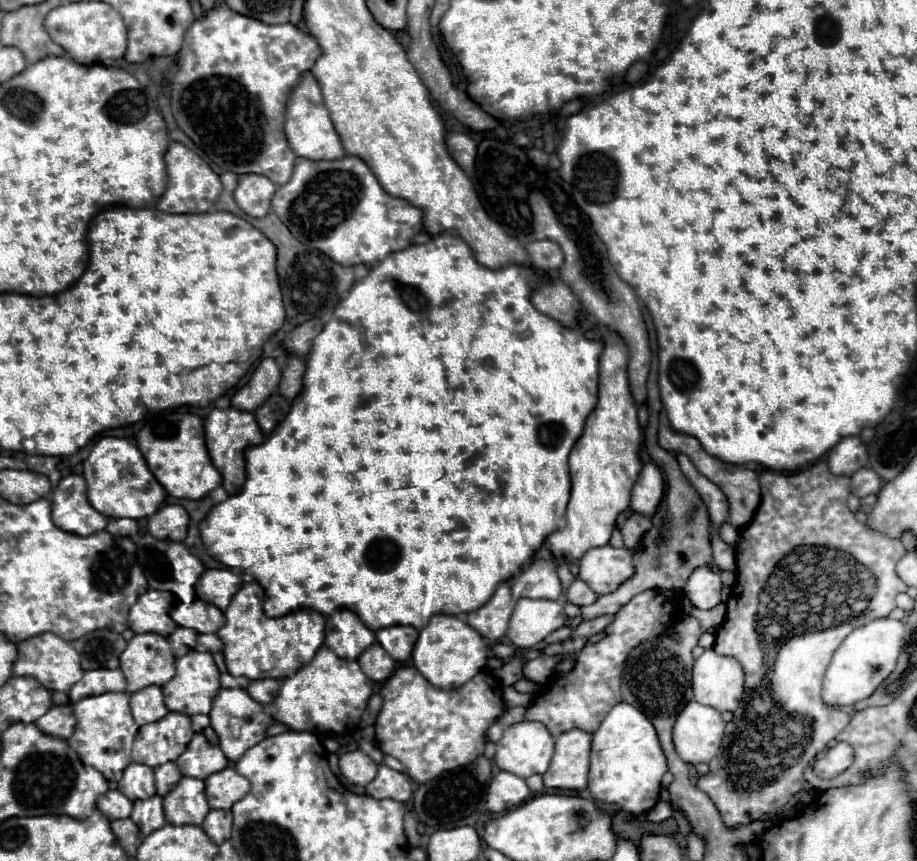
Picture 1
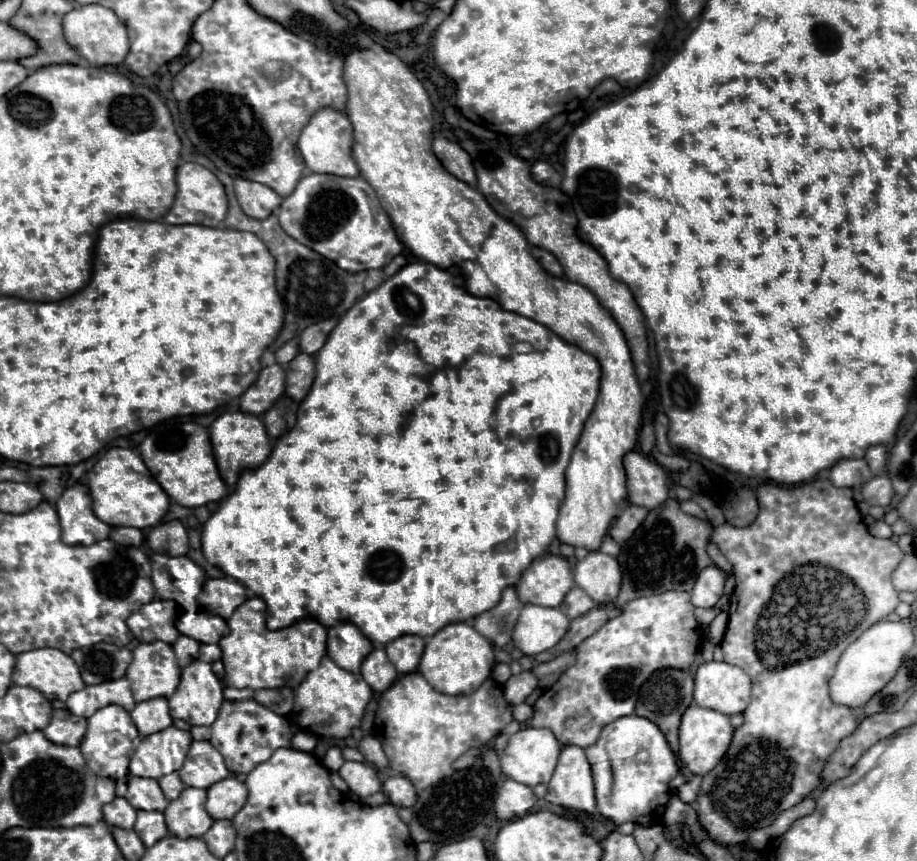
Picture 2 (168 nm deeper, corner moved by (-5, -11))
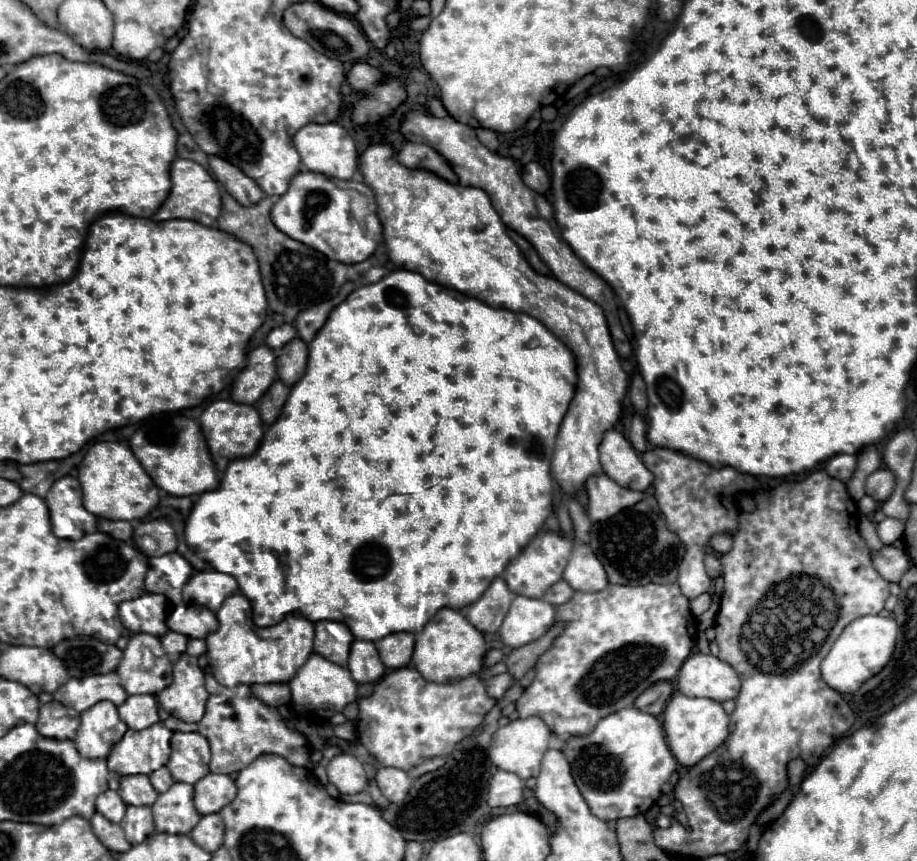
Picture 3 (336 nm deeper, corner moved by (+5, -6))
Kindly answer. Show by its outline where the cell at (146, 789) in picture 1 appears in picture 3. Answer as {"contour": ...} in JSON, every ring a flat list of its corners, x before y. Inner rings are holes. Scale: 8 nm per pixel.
{"contour":[[148,775,120,777,118,793,120,793,120,797,126,805,152,805,158,797,158,793,152,787]]}

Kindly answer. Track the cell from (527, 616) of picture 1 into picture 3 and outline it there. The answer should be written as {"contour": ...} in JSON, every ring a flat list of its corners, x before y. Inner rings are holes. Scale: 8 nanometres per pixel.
{"contour":[[516,597,500,625,500,639,504,645,516,649,540,639,554,625,554,605,542,599]]}

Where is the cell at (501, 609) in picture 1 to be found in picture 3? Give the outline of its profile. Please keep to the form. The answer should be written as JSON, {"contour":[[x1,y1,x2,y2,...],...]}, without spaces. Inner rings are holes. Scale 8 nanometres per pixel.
{"contour":[[496,577,484,595,470,605,468,621,482,633,496,633,504,621,504,615,510,609,510,603,516,595,504,585,502,577]]}

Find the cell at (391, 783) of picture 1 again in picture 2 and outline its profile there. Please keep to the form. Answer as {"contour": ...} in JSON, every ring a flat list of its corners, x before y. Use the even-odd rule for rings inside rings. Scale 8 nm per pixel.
{"contour":[[390,776,384,786,382,786,384,796,388,798,388,802,392,802,394,806,404,806,410,808,416,802,416,788,412,786,412,782,404,776]]}

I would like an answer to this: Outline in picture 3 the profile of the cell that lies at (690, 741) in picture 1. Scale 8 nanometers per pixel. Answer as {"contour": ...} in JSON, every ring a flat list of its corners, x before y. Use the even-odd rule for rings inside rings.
{"contour":[[674,693,664,709,664,731,668,737,668,747,678,759,678,763,684,767,692,767,726,741,728,715,718,701]]}

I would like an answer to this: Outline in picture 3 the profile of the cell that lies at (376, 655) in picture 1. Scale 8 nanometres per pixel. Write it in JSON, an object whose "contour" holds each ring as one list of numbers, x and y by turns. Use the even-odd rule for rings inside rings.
{"contour":[[354,641,348,669,356,683,376,683,384,675,384,665,372,641]]}

